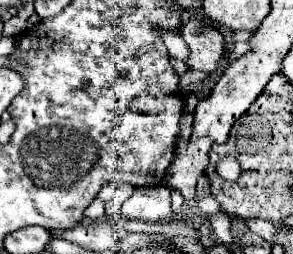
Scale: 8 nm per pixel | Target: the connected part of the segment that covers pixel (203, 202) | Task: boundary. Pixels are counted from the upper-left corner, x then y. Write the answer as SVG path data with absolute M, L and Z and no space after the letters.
M212 195L200 199L200 201L198 201L198 207L200 207L200 211L202 211L204 215L216 215L216 213L222 213L222 207L214 201Z

